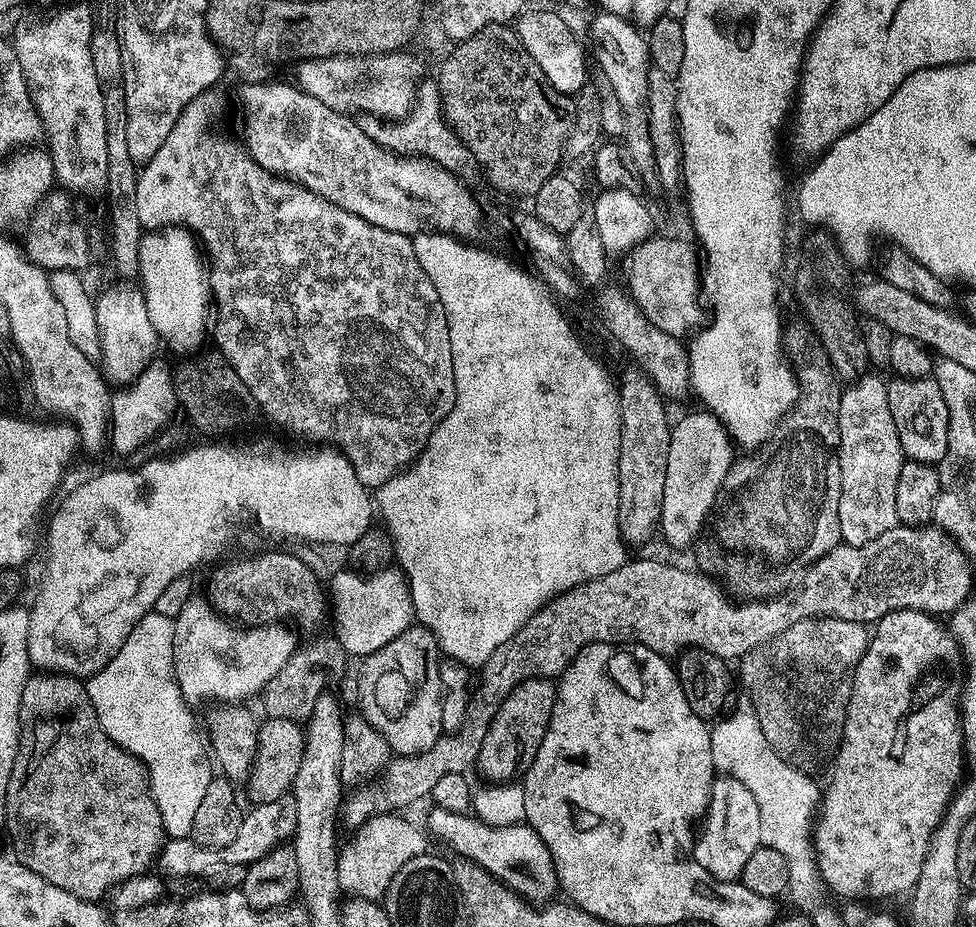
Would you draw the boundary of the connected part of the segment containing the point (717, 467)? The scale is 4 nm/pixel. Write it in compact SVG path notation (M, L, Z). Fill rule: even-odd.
M715 418L707 419L680 420L672 424L670 455L666 458L666 487L662 490L662 514L658 525L659 535L664 535L665 542L672 548L688 548L692 543L695 545L701 539L701 537L699 538L700 531L703 530L708 515L711 512L713 515L724 490L724 480L734 463L734 457L732 457L734 442L732 438L719 420Z

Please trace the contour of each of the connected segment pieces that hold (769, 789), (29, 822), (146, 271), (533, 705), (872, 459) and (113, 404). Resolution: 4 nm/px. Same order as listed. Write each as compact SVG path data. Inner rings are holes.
M741 698L736 709L727 716L721 715L710 728L710 754L717 773L738 778L754 794L754 802L758 802L758 818L762 818L761 845L778 850L788 863L788 875L793 889L800 892L816 892L822 887L818 879L817 853L814 851L814 817L818 812L818 804L808 797L804 789L804 776L799 772L795 763L786 761L766 742L766 734L762 734L762 726L758 722L756 712L747 699Z
M40 670L29 675L25 686L22 687L20 748L17 750L17 758L13 764L13 772L10 774L10 782L6 786L6 806L2 810L2 816L8 823L8 836L12 839L13 850L11 849L11 851L14 853L15 859L22 861L34 874L46 878L46 882L74 894L80 900L93 902L97 901L100 898L98 896L102 895L104 891L105 895L109 890L123 884L126 878L134 878L147 873L148 866L151 862L153 865L166 836L164 823L158 814L156 804L152 801L152 789L148 787L148 773L144 765L128 753L125 748L118 747L100 729L96 711L88 697L85 681L79 676L68 676L64 672L49 670Z
M148 234L141 239L138 280L157 337L176 351L184 352L180 354L192 354L203 345L200 343L210 324L208 273L201 249L191 235L168 235L172 234Z
M548 678L524 680L505 698L486 730L486 738L482 738L482 750L476 759L485 781L512 782L527 772L538 754L538 746L542 746L555 705L556 684Z
M865 374L851 381L843 389L841 405L838 406L841 464L838 517L841 541L850 546L862 546L898 524L894 493L898 486L898 473L902 471L906 457L894 426L894 414L890 414L888 385L885 377L880 376L883 375Z
M160 358L153 359L151 364L138 374L135 382L117 387L111 393L110 403L108 405L108 429L107 439L110 441L110 448L117 452L118 455L124 456L127 452L132 452L135 448L140 448L149 443L150 437L161 431L162 422L167 421L169 417L177 411L176 395L172 389L172 368L164 365Z

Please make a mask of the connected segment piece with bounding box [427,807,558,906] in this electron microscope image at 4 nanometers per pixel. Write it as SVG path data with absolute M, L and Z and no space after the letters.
M437 807L431 811L428 816L429 833L432 831L442 843L449 844L458 855L465 856L468 859L465 861L489 872L521 900L533 906L544 906L555 897L552 895L558 892L558 881L552 855L550 850L546 850L546 842L542 842L542 838L538 838L538 834L527 823L490 826L466 812L454 814Z

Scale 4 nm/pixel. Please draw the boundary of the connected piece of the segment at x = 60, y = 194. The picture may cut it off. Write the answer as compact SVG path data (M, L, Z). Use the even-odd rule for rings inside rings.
M53 190L45 197L31 221L32 233L26 243L26 255L37 266L49 273L58 270L80 272L92 260L92 236L88 224L76 209L73 193L67 190ZM36 220L36 221L35 221Z

